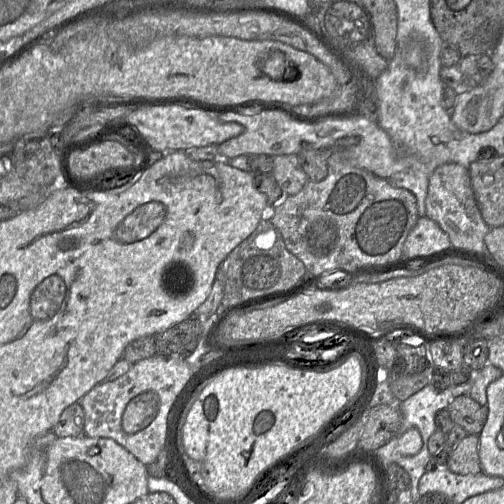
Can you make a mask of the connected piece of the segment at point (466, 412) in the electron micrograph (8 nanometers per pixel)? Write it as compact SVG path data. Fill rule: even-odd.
M469 395L456 397L447 407L453 421L468 434L479 435L486 424L488 406L481 406Z

